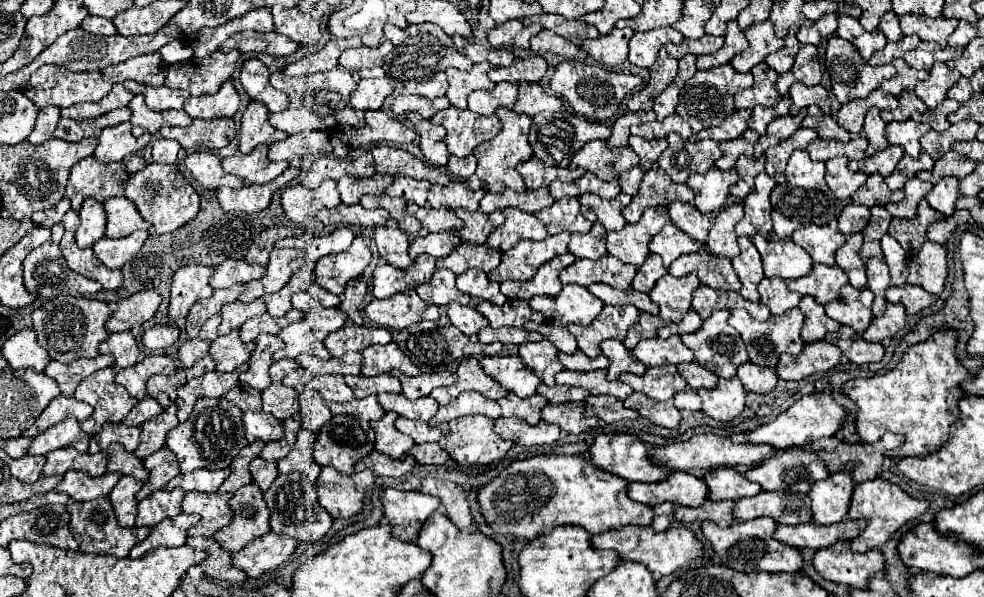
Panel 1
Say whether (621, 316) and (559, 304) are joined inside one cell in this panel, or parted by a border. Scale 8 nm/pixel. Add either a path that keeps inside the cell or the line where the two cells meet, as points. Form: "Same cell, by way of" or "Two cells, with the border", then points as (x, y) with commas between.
Two cells, with the border (567, 326), (570, 323), (575, 323), (578, 325), (589, 325), (602, 312), (602, 309), (604, 308), (605, 304)

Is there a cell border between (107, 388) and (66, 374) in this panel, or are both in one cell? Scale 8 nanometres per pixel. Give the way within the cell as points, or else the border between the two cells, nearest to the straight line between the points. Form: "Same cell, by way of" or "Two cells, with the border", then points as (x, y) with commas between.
Two cells, with the border (74, 396), (76, 387), (88, 375), (92, 375), (92, 373), (100, 369), (113, 366)

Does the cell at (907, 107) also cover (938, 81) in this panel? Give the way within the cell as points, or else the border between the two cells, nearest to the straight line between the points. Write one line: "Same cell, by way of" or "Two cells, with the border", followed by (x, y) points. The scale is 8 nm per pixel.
Two cells, with the border (913, 92), (916, 93), (916, 95), (918, 95), (918, 97), (920, 97), (920, 99), (922, 99), (922, 101), (929, 108)

